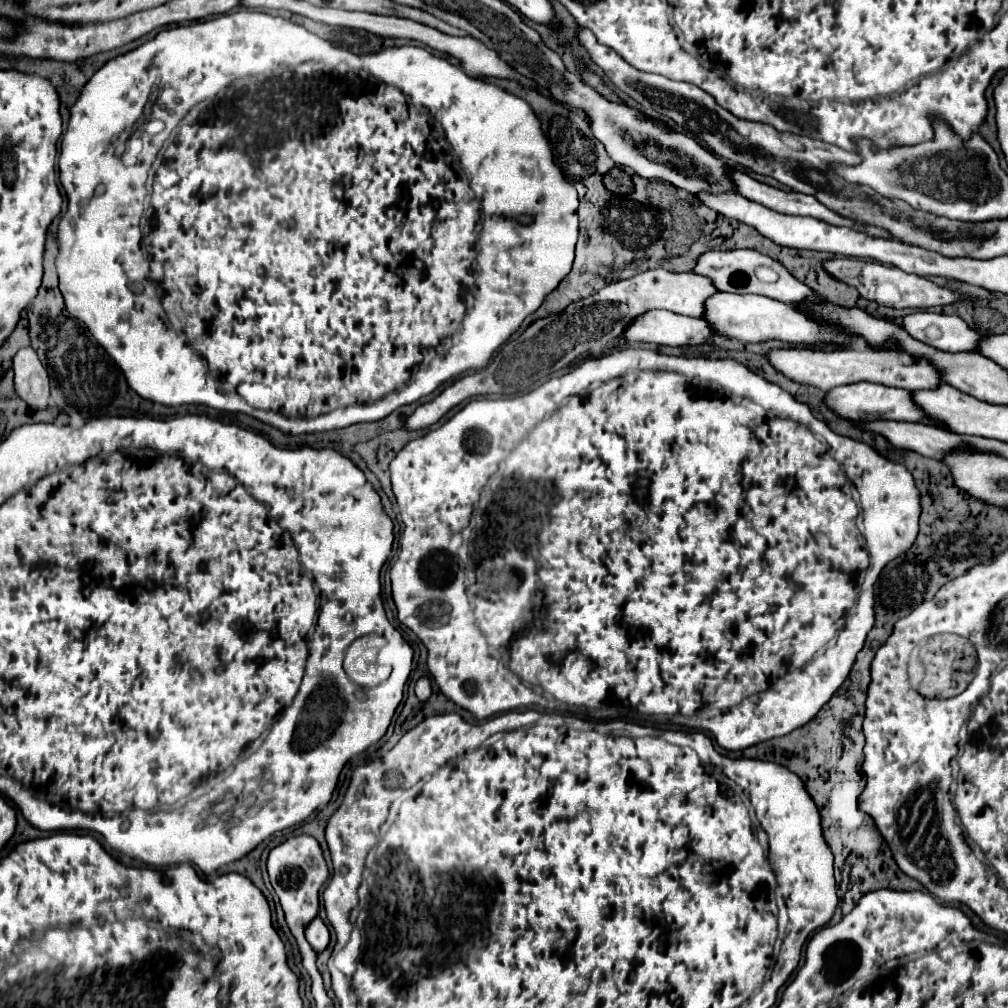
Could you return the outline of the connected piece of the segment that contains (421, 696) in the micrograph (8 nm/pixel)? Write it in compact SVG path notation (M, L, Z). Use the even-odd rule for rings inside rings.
M420 678L418 682L416 682L416 686L414 686L414 690L416 690L416 696L418 696L418 700L428 700L430 698L430 694L432 694L432 688L430 688L430 678Z

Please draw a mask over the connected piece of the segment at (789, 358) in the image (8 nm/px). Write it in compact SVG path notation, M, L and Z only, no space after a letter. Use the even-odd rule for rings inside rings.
M864 342L854 344L854 348L838 348L838 350L820 350L820 348L810 348L810 346L774 348L766 354L766 358L786 378L800 382L800 384L816 386L824 392L828 392L834 386L860 382L860 380L898 386L908 392L936 388L942 382L936 368L932 368L926 360L916 360L910 354L896 350L896 346L892 342L884 350L874 350Z

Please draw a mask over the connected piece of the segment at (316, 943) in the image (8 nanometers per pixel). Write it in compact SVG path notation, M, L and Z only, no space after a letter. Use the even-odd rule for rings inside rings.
M318 916L312 920L312 924L308 924L308 928L306 928L306 940L310 942L312 950L318 952L318 954L328 946L330 932L328 932L326 924Z

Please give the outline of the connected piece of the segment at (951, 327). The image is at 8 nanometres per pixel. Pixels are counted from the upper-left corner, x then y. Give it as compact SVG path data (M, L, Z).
M914 312L902 316L902 326L912 338L946 352L976 352L980 338L960 316Z

